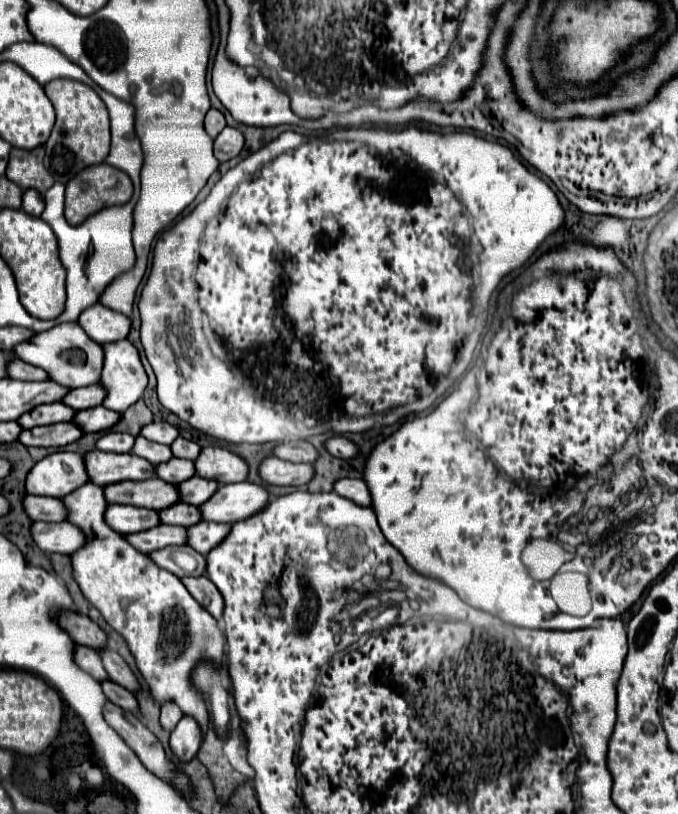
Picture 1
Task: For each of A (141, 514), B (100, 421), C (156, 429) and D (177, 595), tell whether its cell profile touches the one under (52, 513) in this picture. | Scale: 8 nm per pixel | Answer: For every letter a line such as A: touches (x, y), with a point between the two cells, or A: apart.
A: apart
B: apart
C: apart
D: touches (66, 507)

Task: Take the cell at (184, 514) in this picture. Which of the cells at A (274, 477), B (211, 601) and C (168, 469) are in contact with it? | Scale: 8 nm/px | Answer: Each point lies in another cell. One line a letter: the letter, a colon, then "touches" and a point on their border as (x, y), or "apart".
A: apart
B: apart
C: apart

